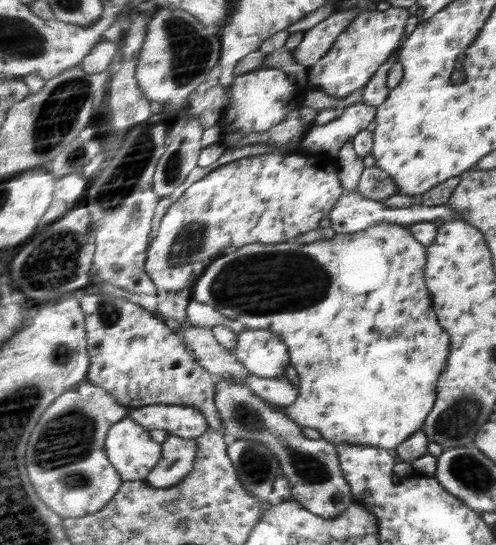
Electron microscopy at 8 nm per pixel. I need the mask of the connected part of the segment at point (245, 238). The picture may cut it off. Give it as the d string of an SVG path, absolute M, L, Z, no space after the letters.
M275 150L226 163L195 181L166 209L159 225L155 226L157 236L149 245L148 276L157 284L157 291L183 291L183 287L189 287L199 275L203 275L205 268L216 259L216 254L228 245L237 248L257 242L275 245L294 241L297 236L317 229L319 221L327 217L327 211L336 207L341 195L344 195L344 189L337 177L337 169L321 155L305 157Z

